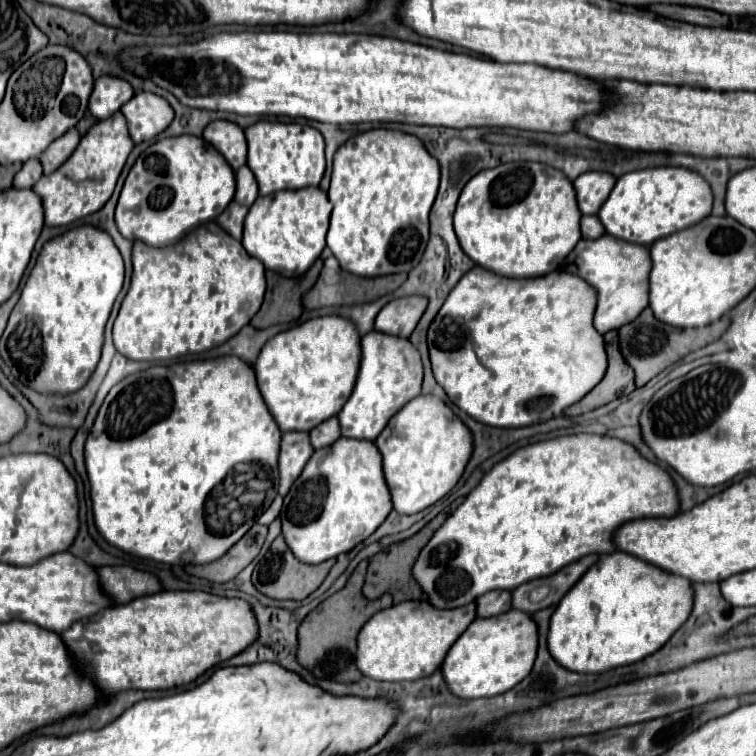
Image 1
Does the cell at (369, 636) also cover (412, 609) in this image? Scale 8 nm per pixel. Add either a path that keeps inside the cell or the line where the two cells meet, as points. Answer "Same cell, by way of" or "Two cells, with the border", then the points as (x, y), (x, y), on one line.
Same cell, by way of (389, 621)

